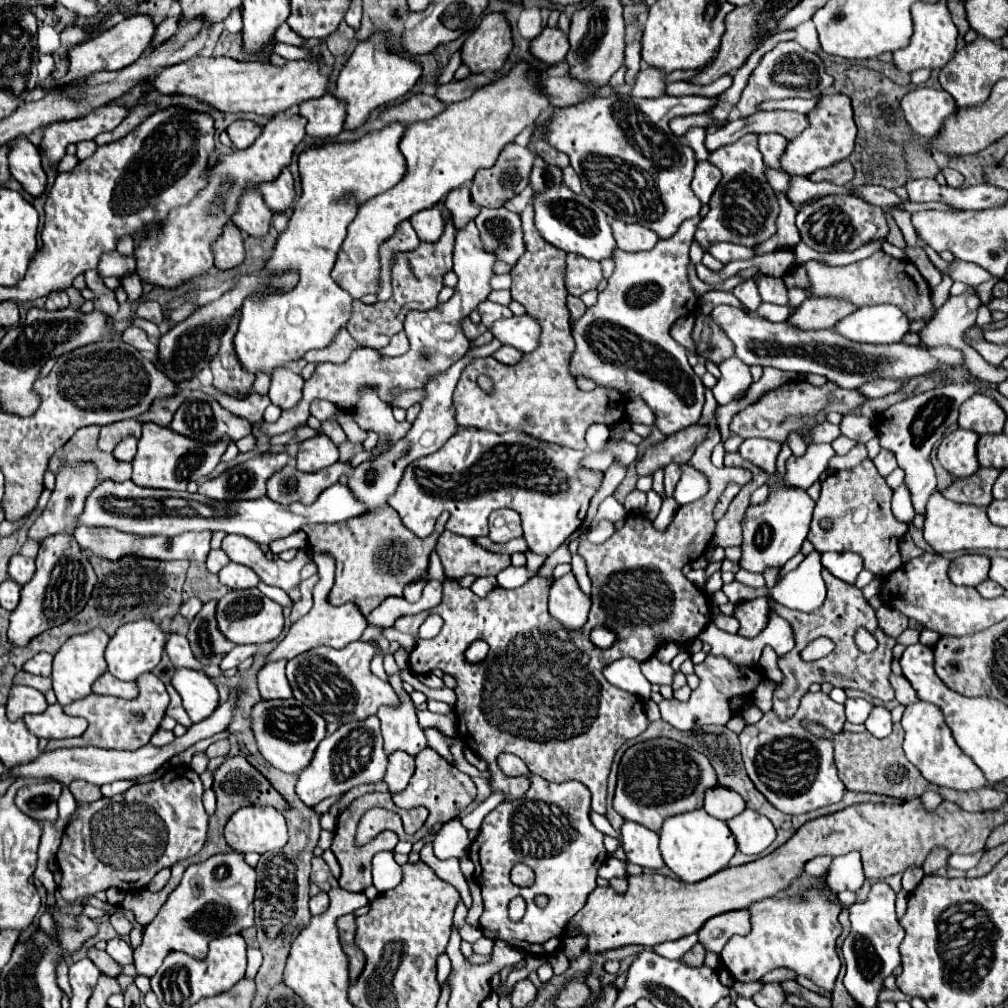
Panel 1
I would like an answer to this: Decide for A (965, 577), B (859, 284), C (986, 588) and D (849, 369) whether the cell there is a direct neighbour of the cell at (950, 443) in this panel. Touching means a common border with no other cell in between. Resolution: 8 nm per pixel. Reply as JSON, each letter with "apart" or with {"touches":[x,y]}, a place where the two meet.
{"A":"apart","B":"apart","C":"apart","D":"apart"}

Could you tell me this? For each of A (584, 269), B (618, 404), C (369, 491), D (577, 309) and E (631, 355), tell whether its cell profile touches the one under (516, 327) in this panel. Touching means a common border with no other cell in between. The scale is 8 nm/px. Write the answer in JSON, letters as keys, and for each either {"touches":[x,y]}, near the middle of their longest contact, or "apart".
{"A":"apart","B":{"touches":[539,332]},"C":{"touches":[499,340]},"D":"apart","E":"apart"}

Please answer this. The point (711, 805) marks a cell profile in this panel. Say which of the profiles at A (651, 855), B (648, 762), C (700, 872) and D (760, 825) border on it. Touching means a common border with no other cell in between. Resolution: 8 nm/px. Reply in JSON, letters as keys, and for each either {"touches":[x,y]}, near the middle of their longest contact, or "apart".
{"A":"apart","B":{"touches":[705,792]},"C":{"touches":[713,815]},"D":{"touches":[736,815]}}

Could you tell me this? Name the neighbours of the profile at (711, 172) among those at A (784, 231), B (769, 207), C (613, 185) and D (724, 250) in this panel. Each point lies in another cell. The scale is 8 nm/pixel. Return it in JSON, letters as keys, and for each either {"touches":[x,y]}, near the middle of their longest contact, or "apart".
{"A":"apart","B":{"touches":[719,180]},"C":{"touches":[691,186]},"D":"apart"}

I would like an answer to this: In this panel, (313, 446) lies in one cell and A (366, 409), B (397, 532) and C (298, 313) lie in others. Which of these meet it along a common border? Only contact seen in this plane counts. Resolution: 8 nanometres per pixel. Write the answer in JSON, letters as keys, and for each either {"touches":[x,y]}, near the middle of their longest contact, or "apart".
{"A":"apart","B":"apart","C":"apart"}

